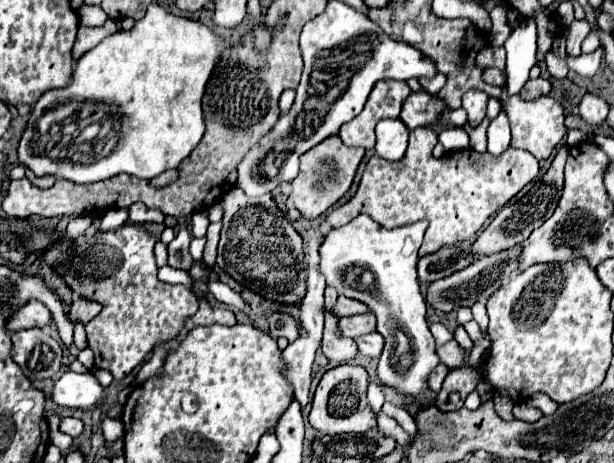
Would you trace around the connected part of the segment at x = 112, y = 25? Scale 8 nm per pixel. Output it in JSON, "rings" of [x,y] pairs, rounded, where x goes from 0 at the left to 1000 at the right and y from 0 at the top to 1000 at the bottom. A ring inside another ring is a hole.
{"rings":[[[174,41],[164,58],[142,58],[130,54],[127,60],[124,91],[117,106],[117,121],[125,132],[134,117],[160,97],[173,78],[195,63],[195,45]]]}

